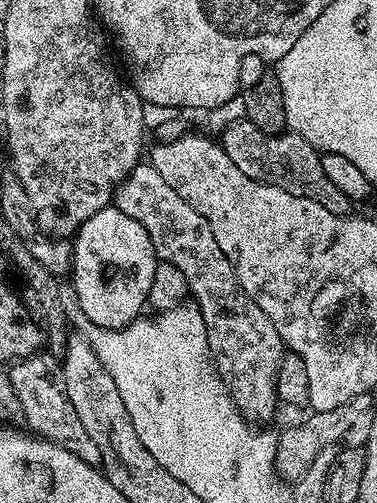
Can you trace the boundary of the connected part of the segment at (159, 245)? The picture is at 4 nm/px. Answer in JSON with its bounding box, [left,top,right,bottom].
[112,162,284,426]

